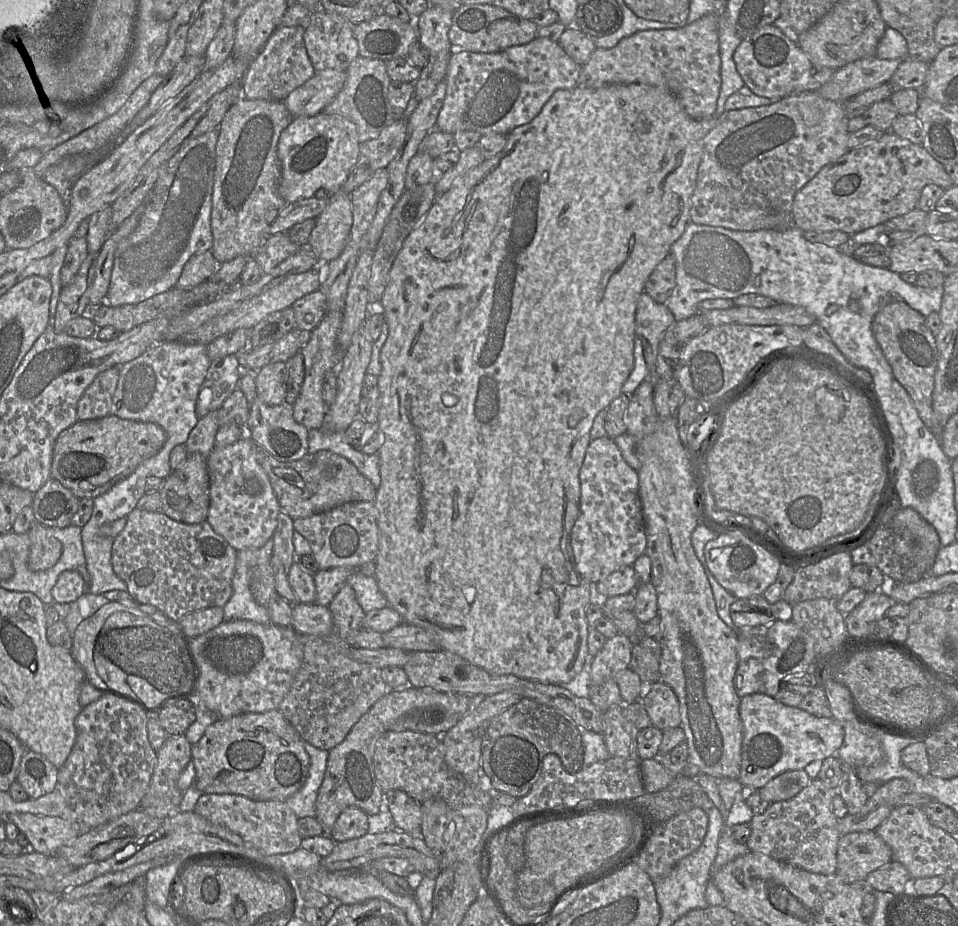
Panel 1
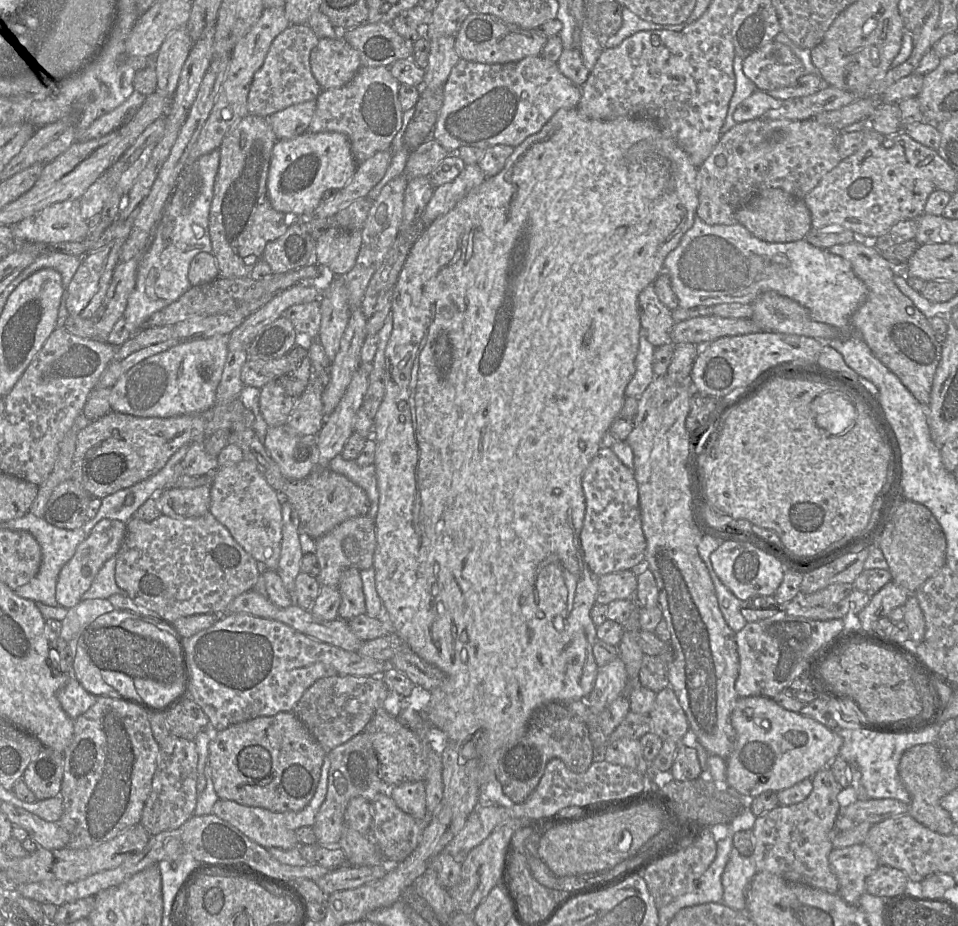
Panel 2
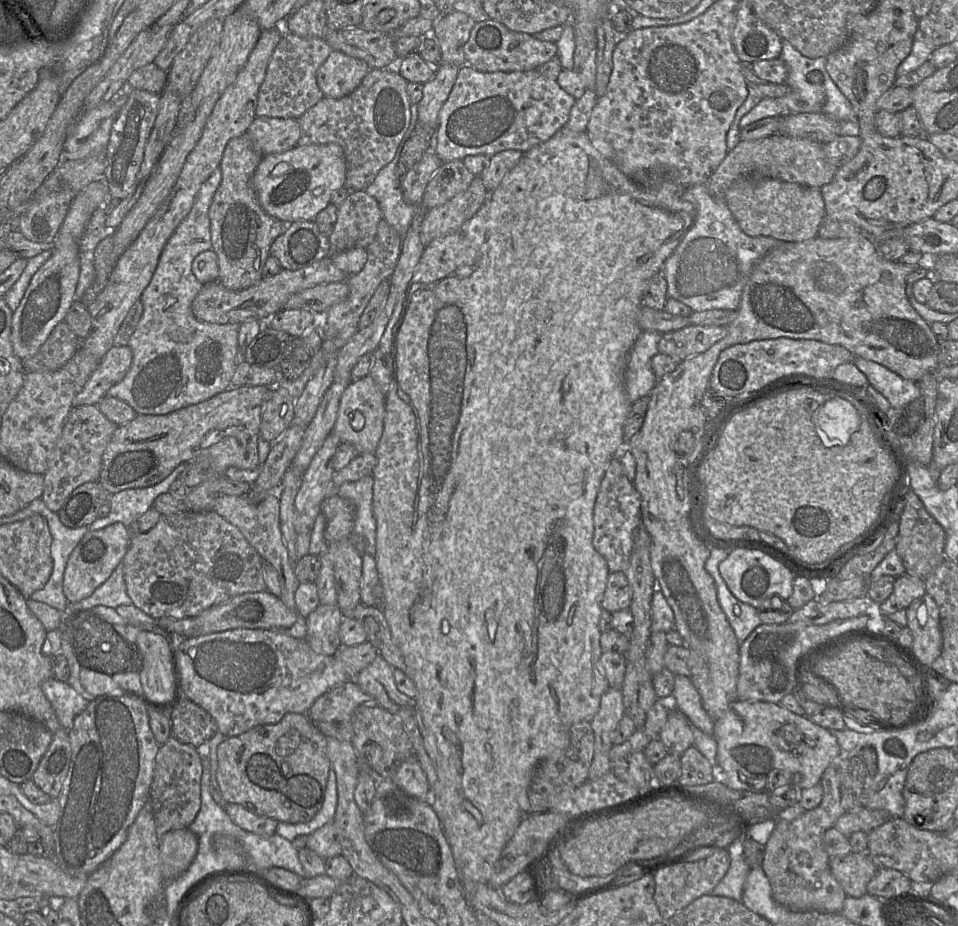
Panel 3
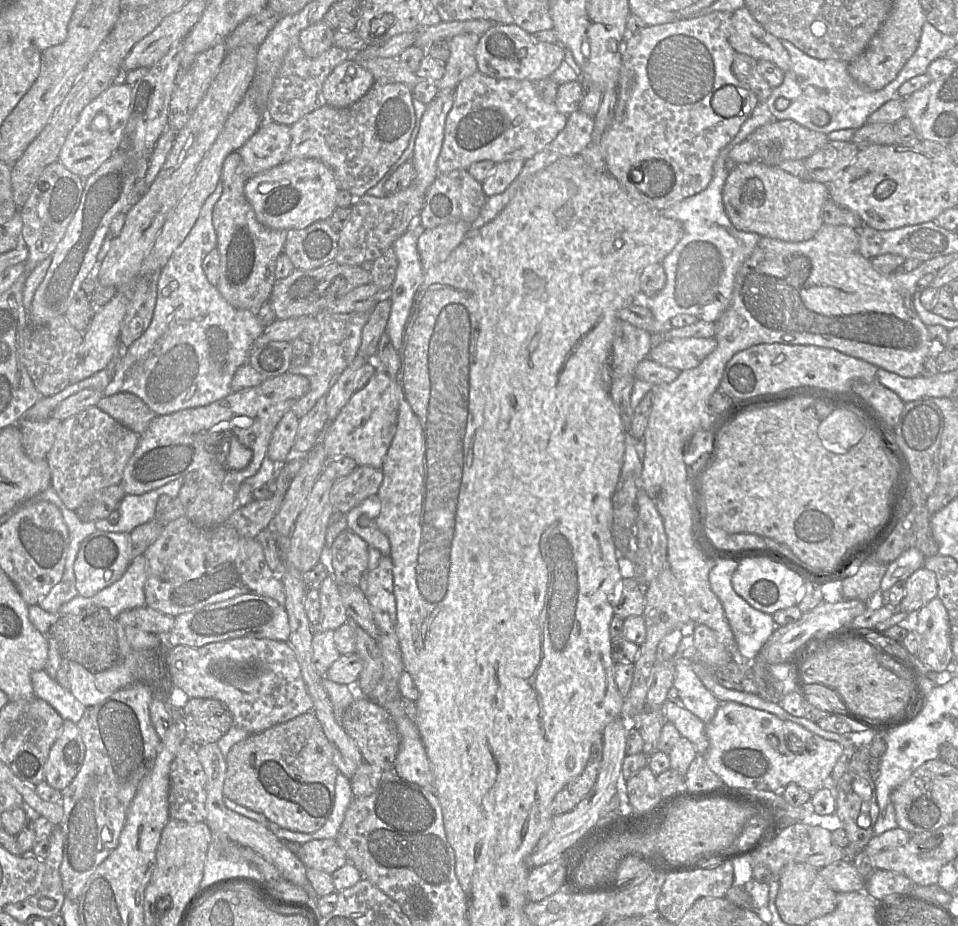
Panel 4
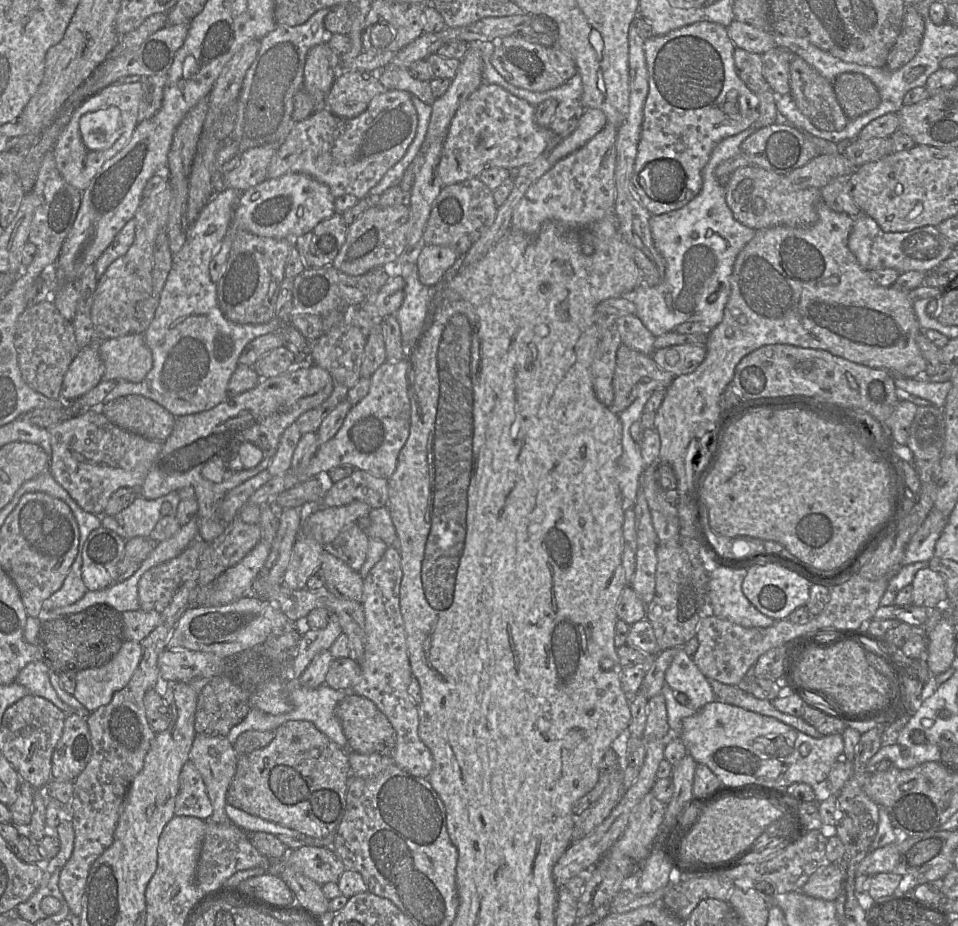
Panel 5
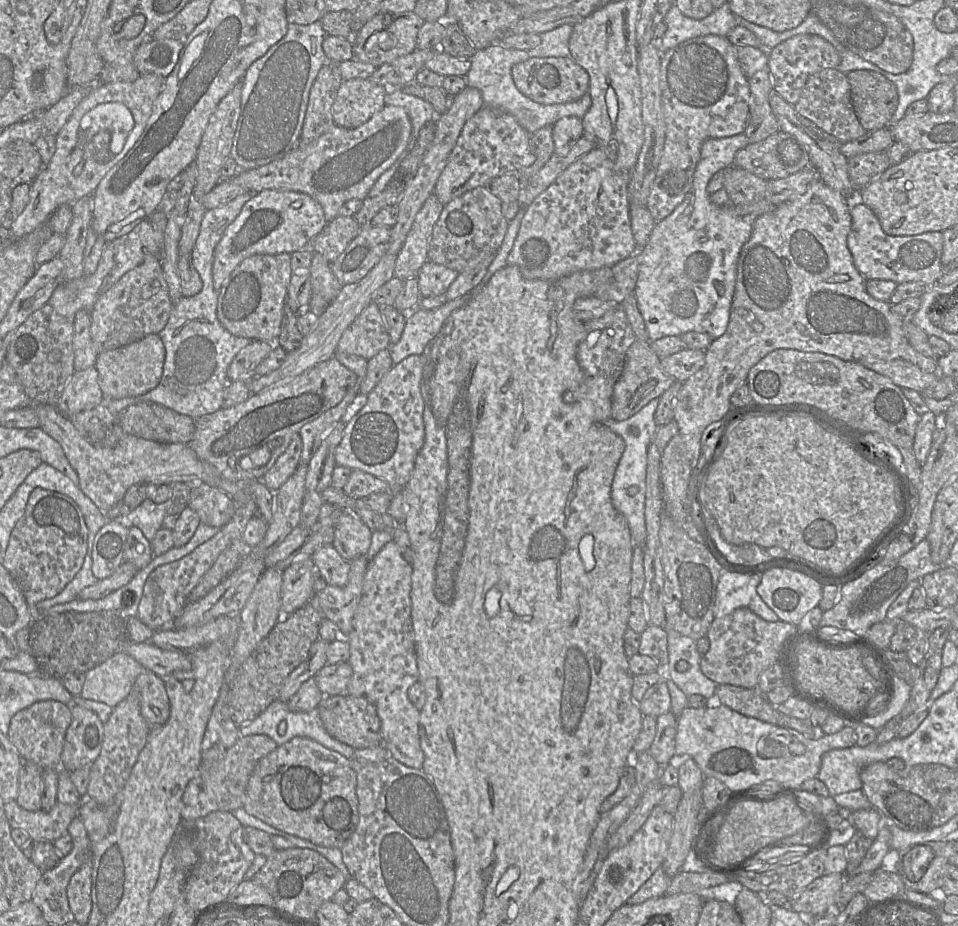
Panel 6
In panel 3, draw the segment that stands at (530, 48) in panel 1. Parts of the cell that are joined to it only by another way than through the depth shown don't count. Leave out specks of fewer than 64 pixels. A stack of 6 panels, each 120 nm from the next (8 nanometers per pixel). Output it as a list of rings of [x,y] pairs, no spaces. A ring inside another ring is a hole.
[[[466,64],[459,68],[449,97],[439,112],[439,123],[435,131],[435,152],[442,162],[463,160],[468,155],[483,154],[491,157],[510,149],[525,153],[546,142],[565,127],[575,102],[557,81],[544,77],[538,69],[482,72]]]

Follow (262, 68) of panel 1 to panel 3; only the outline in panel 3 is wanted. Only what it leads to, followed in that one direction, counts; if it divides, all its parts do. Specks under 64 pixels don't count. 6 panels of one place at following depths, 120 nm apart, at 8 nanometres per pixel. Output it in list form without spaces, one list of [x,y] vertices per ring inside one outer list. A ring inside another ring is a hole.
[[[288,32],[273,50],[266,74],[258,92],[256,117],[299,119],[324,96],[318,87],[316,73],[333,48],[319,37],[301,37]]]

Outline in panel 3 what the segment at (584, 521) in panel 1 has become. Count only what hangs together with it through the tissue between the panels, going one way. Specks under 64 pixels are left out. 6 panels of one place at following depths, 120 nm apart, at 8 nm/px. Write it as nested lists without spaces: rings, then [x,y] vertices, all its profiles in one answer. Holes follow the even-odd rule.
[[[611,459],[597,494],[593,510],[593,546],[605,558],[610,572],[625,572],[630,563],[635,531],[641,523],[641,496],[628,479],[620,459]]]

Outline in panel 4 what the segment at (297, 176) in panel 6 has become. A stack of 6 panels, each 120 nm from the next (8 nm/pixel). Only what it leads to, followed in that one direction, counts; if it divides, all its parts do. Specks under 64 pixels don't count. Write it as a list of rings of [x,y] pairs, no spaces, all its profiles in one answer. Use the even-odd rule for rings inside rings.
[[[375,81],[369,91],[349,107],[335,108],[325,104],[289,126],[291,143],[283,162],[301,158],[318,159],[331,168],[341,190],[350,192],[355,198],[364,196],[407,148],[415,124],[412,102],[412,88],[406,84]]]

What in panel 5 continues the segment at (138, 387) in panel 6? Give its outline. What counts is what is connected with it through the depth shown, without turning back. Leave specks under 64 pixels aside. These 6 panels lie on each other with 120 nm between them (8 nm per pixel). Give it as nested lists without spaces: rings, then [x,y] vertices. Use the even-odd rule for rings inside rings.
[[[129,334],[101,341],[104,379],[140,382],[153,367],[152,352],[143,334]]]

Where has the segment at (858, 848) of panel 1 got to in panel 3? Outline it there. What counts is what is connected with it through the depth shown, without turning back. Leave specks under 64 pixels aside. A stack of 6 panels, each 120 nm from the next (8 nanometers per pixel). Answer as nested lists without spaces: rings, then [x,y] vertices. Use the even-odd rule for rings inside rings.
[[[853,852],[830,857],[829,864],[846,895],[854,898],[867,894],[867,885],[879,869],[868,854]]]

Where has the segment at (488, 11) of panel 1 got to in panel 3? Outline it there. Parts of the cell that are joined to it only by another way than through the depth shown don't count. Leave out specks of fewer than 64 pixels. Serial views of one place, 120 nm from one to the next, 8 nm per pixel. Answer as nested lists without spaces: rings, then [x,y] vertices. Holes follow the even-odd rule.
[[[493,19],[476,22],[468,41],[464,45],[467,64],[482,72],[512,72],[538,69],[555,57],[557,52],[556,43],[540,40],[528,33],[510,30],[504,24]]]

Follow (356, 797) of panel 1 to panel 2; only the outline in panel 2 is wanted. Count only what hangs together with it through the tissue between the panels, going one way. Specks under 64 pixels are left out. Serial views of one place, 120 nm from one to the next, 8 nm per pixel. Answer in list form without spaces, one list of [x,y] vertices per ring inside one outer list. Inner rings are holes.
[[[364,731],[327,751],[327,756],[330,760],[327,793],[316,815],[313,830],[317,840],[316,845],[338,847],[348,802],[354,797],[363,797],[372,802],[379,792],[388,790],[389,787],[378,776],[377,758],[370,738]]]

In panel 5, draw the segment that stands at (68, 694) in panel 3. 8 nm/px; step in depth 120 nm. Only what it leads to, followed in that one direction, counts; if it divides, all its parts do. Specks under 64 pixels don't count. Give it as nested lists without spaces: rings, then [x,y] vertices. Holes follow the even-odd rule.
[[[33,661],[19,672],[16,682],[26,687],[30,694],[49,700],[66,715],[75,712],[59,698],[51,684],[49,670],[43,661]]]

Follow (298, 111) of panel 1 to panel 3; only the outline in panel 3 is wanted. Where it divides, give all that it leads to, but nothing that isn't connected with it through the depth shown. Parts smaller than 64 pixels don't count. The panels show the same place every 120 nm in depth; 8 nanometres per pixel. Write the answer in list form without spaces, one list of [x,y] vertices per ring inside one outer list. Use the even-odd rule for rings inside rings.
[[[256,117],[247,135],[255,149],[265,156],[282,153],[295,147],[301,131],[298,119]]]

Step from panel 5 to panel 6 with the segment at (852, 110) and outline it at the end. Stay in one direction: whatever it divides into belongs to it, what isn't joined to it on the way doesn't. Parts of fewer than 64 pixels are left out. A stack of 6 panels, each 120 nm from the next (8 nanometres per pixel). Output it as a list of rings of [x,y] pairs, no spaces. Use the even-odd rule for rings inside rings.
[[[855,70],[846,76],[851,103],[862,127],[867,132],[888,127],[899,102],[897,87],[874,71]]]

